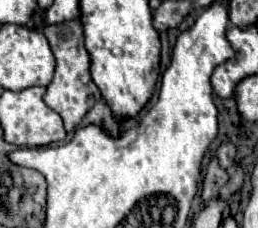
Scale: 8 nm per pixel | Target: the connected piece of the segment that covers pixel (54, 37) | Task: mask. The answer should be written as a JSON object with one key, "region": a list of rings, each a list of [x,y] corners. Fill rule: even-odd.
{"region":[[[65,21],[61,25],[49,25],[45,31],[45,37],[53,49],[53,55],[57,59],[57,65],[55,65],[55,77],[53,81],[47,85],[47,93],[43,97],[43,101],[55,111],[61,115],[63,119],[63,125],[67,131],[73,131],[79,121],[85,117],[85,113],[99,101],[101,93],[97,89],[97,85],[93,83],[91,79],[91,73],[89,73],[89,53],[85,49],[85,43],[83,43],[83,27],[81,27],[81,21]]]}

